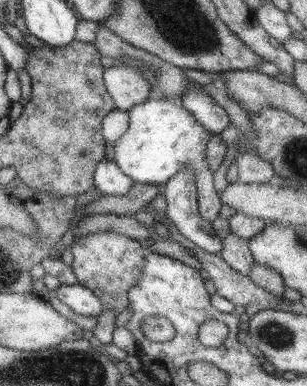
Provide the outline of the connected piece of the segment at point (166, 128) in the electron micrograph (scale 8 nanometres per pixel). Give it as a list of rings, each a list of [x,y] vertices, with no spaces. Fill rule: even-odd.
[[[168,98],[145,100],[127,111],[129,126],[114,145],[113,161],[123,174],[134,183],[164,185],[169,178],[189,168],[195,176],[196,199],[199,215],[212,224],[218,216],[220,202],[213,189],[213,171],[205,163],[206,145],[210,130],[197,123],[197,119],[176,101]]]

